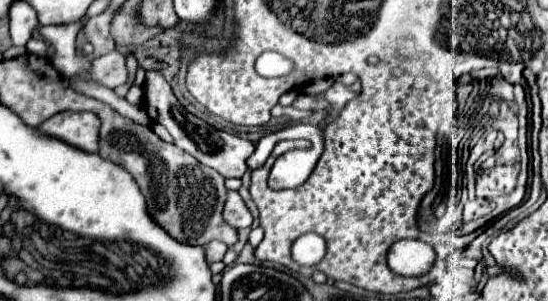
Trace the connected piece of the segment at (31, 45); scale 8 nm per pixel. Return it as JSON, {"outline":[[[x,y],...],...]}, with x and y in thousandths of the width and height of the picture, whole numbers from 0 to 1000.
{"outline":[[[55,130],[55,136],[47,143],[47,163],[51,163],[51,176],[73,183],[73,189],[88,189],[88,143],[84,143],[84,136],[66,136],[66,130]]]}

